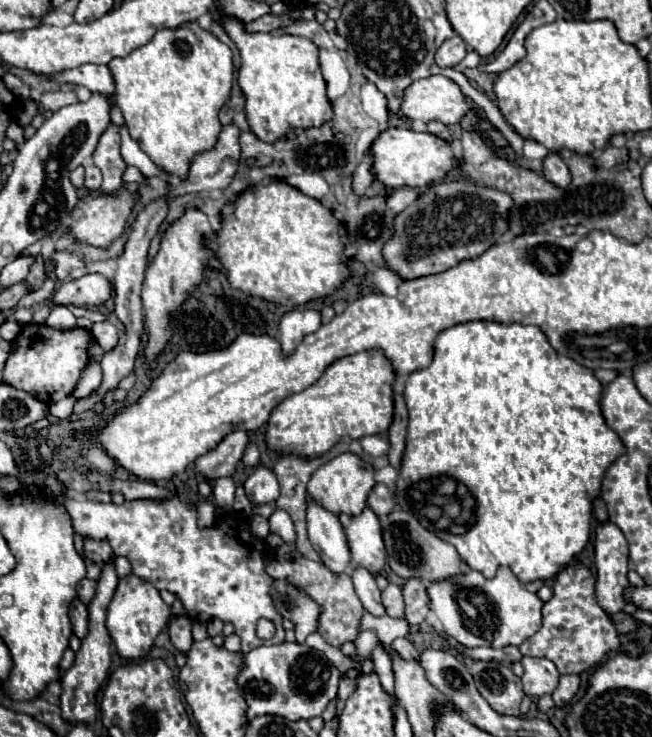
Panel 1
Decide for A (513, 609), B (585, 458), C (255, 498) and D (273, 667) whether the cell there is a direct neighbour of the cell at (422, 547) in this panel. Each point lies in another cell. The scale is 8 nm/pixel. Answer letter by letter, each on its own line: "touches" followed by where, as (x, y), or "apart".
A: touches (447, 577)
B: touches (435, 535)
C: apart
D: apart

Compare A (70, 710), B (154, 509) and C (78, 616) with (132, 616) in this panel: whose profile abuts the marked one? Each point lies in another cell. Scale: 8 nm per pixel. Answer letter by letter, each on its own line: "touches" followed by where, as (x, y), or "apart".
A: touches (106, 617)
B: touches (145, 580)
C: apart

